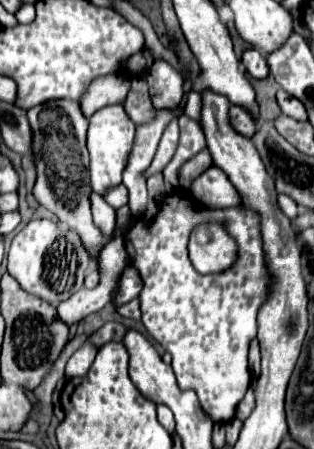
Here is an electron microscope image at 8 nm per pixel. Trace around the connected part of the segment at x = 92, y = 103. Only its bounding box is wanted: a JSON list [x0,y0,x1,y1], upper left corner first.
[80,71,130,117]

